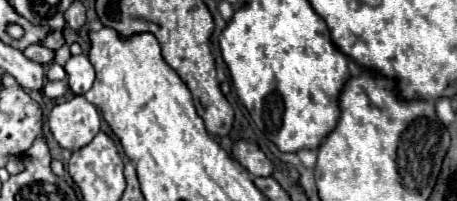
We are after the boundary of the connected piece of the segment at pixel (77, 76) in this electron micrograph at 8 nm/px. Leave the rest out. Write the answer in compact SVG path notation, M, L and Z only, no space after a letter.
M80 54L80 56L72 56L64 70L68 72L68 84L72 86L74 94L84 94L92 88L94 84L94 66L90 64L90 60Z

